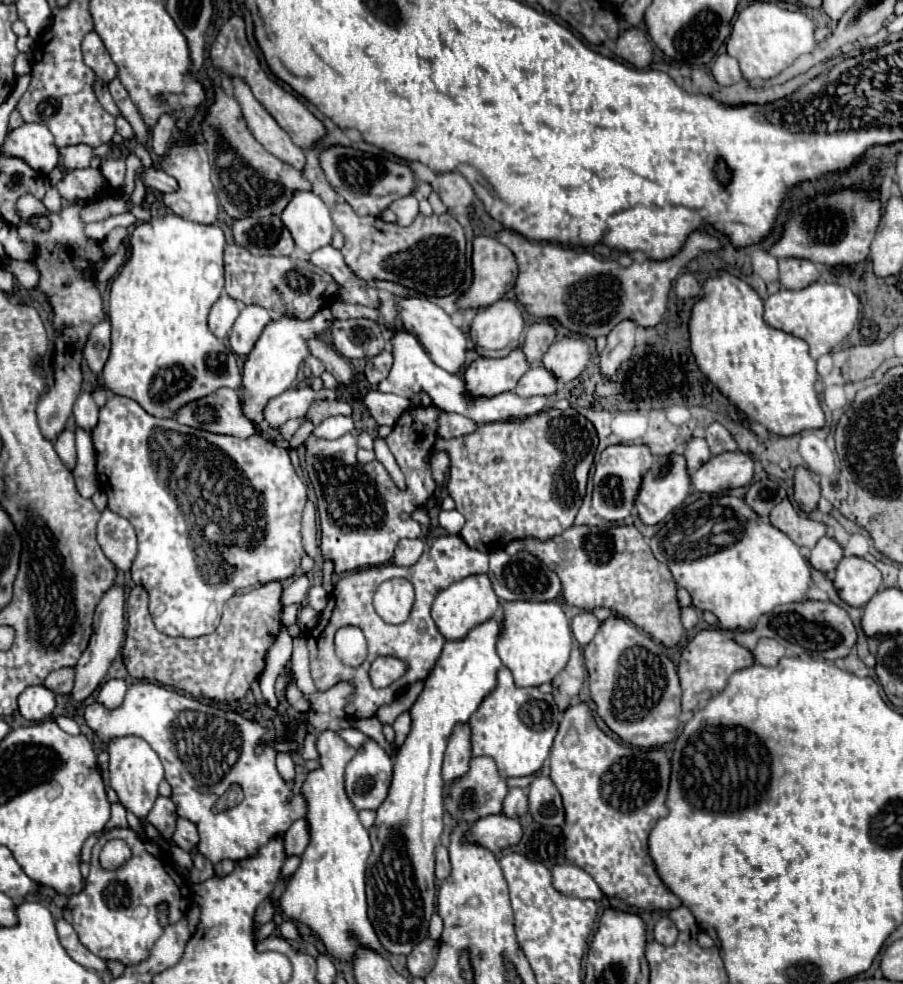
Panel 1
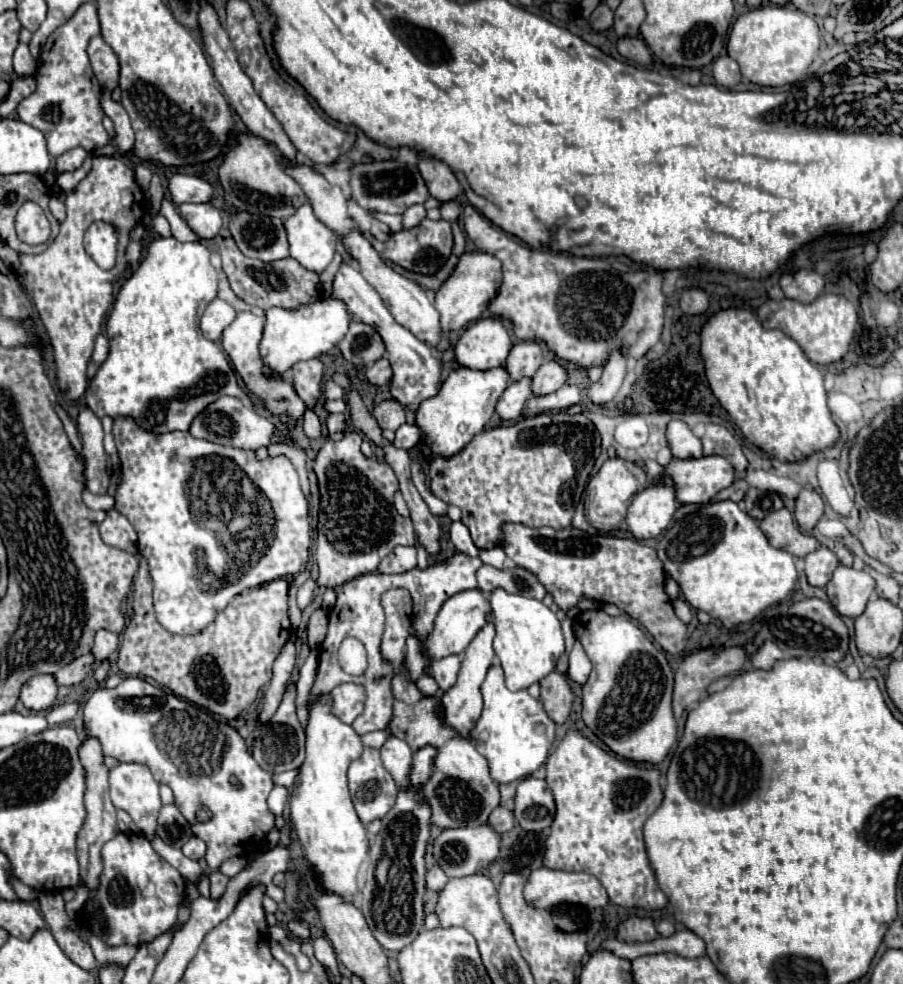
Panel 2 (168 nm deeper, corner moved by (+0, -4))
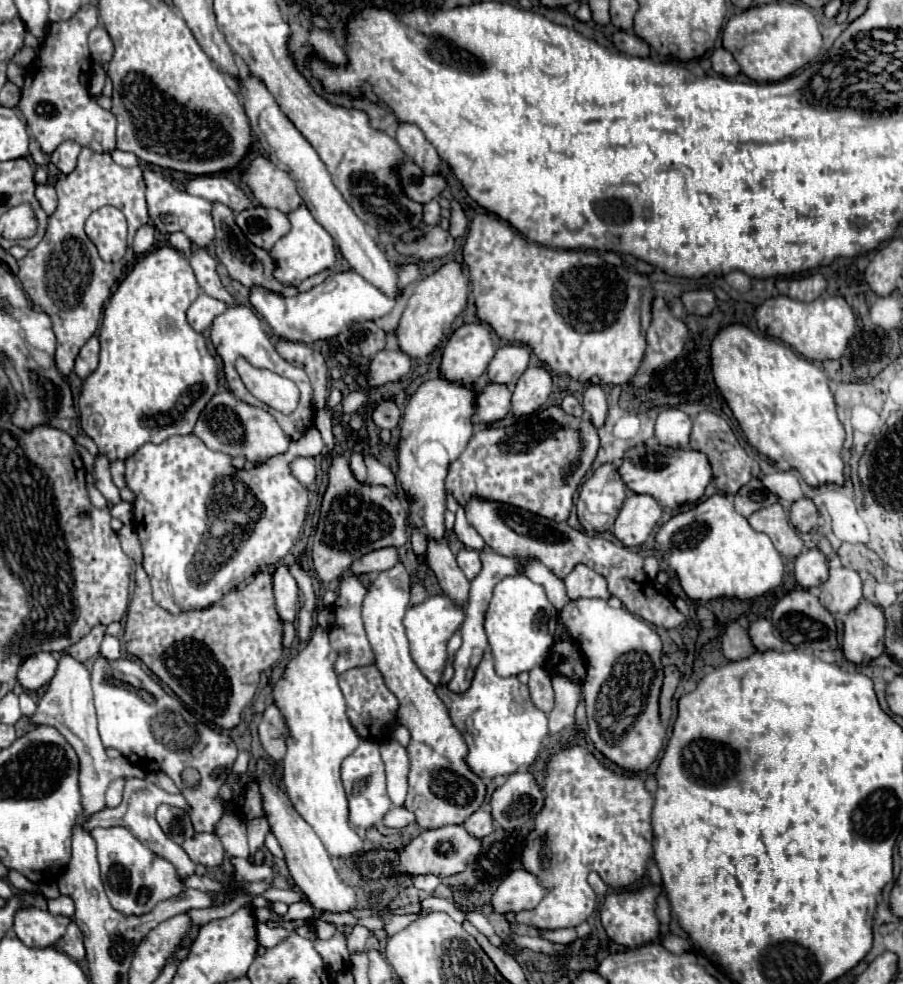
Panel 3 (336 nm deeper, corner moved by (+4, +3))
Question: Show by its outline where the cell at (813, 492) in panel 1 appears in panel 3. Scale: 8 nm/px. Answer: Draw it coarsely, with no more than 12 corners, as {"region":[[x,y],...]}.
{"region":[[808,498],[792,504],[790,522],[798,532],[818,524],[816,504]]}

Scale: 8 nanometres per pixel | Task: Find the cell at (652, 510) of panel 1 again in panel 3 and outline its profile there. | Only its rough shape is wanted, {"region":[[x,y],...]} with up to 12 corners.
{"region":[[630,494],[614,522],[628,548],[642,546],[662,508]]}

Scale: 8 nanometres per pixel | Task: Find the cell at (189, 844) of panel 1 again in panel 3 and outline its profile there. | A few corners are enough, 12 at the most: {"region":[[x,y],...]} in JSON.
{"region":[[194,834],[182,848],[192,862],[220,866],[224,848],[214,834]]}

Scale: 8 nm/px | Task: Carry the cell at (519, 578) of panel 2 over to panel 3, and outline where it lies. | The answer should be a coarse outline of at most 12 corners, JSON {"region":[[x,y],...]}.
{"region":[[464,548],[456,554],[458,566],[472,580],[478,570],[478,552]]}

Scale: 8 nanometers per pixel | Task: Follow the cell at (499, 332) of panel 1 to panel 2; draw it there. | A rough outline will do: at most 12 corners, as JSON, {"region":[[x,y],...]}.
{"region":[[502,319],[468,325],[454,345],[470,369],[506,363],[512,339]]}

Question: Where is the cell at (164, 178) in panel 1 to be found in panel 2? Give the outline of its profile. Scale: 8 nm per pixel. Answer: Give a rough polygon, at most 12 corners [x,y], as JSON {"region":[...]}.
{"region":[[174,175],[168,191],[176,205],[210,201],[212,185],[194,175]]}

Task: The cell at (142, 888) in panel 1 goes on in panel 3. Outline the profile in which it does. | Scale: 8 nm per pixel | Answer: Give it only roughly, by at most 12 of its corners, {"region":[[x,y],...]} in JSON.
{"region":[[90,830],[114,910],[148,914],[184,890],[130,830]]}

